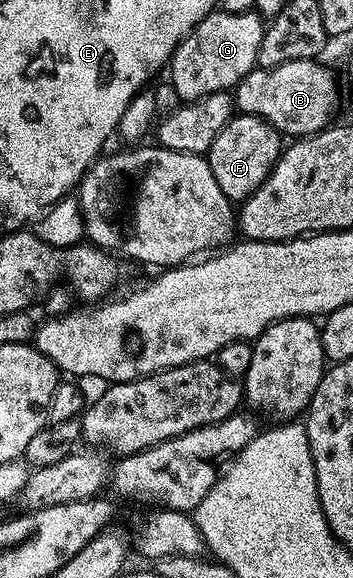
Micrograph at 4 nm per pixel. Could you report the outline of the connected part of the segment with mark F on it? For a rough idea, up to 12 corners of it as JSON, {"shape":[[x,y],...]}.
{"shape":[[235,114],[205,153],[232,202],[279,161],[281,133]]}

